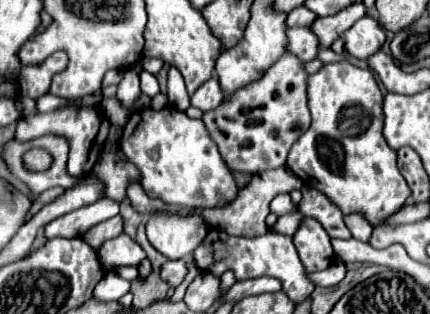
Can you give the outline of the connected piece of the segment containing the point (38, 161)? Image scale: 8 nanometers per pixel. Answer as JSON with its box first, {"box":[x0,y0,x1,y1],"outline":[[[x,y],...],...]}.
{"box":[23,149,53,171],"outline":[[[29,149],[23,155],[23,165],[27,171],[47,171],[53,163],[53,157],[45,149]]]}

